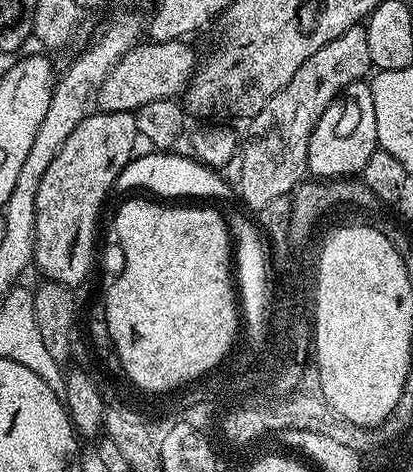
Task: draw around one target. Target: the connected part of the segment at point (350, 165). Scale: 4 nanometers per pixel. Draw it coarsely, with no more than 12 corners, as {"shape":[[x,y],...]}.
{"shape":[[368,80],[323,111],[309,144],[317,179],[353,177],[378,149]]}

